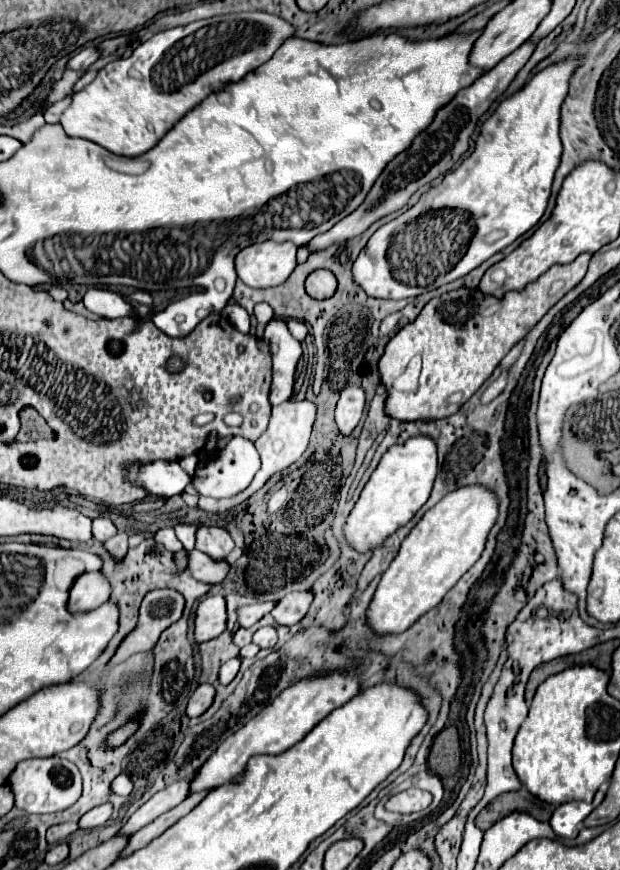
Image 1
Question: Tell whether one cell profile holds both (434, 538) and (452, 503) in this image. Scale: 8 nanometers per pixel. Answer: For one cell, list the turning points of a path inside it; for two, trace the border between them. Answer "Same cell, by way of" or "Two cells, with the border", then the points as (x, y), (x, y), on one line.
Same cell, by way of (441, 520)

